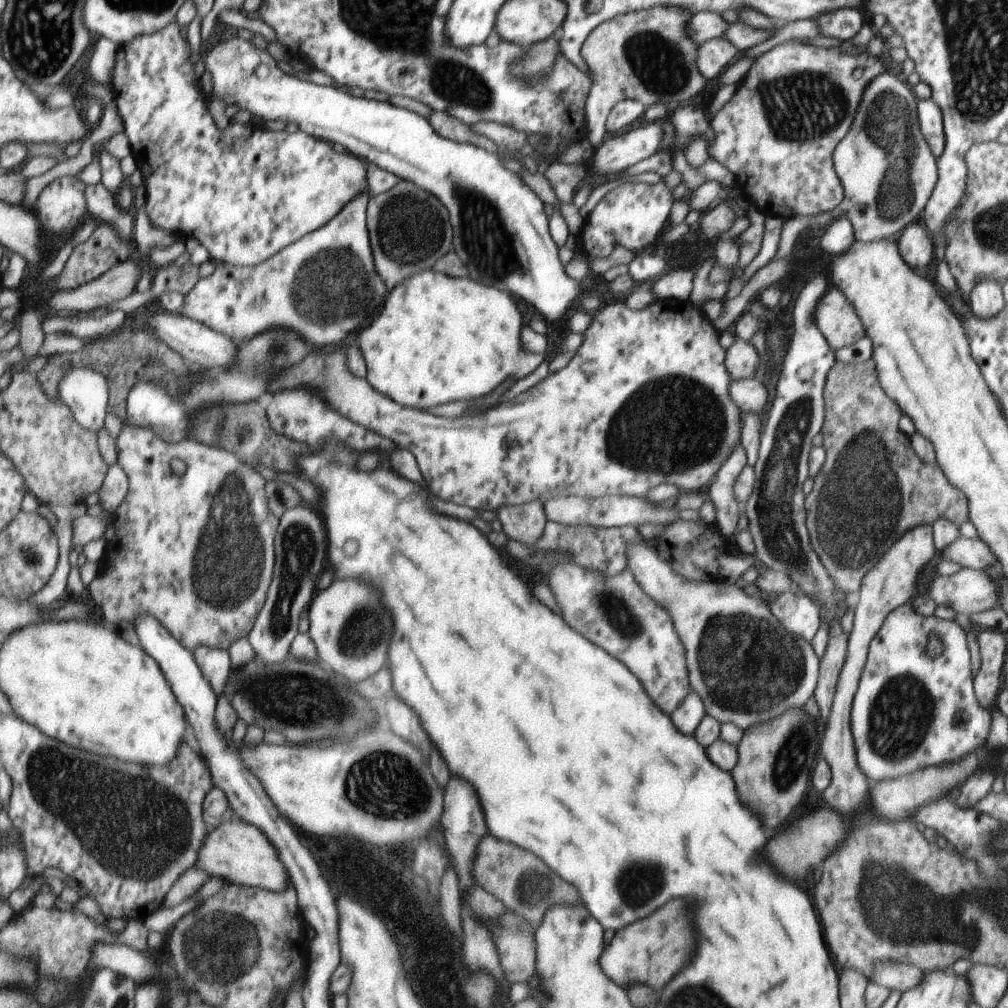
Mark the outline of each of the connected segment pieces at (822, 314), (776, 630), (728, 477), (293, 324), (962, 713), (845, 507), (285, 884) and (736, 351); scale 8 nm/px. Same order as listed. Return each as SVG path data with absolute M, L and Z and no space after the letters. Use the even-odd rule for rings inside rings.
M830 288L826 296L820 298L814 320L836 351L853 345L866 334L854 306L838 288Z
M646 541L628 548L627 570L632 570L642 590L669 614L674 630L684 644L689 686L702 697L708 716L721 724L732 722L745 731L811 703L819 682L820 660L810 641L782 626L765 596L750 597L735 585L719 582L684 582L684 576L674 572L674 568L660 559L655 550L650 550Z
M740 444L728 456L723 468L720 468L718 475L710 486L705 489L716 510L716 521L714 524L722 536L727 538L737 532L738 509L742 505L734 498L734 486L736 486L736 480L738 480L738 476L740 476L746 466L746 452Z
M364 192L331 223L324 228L306 235L291 244L278 255L257 266L240 266L230 262L217 265L216 272L209 277L201 277L198 286L186 296L182 316L203 322L210 328L234 338L236 342L258 336L260 332L270 332L274 326L288 326L302 332L308 340L318 346L340 344L350 332L359 332L371 325L379 317L382 304L386 304L388 292L384 282L374 272L374 250L371 248L370 229L367 226L367 204L370 193Z
M901 604L895 608L871 640L870 652L851 708L851 731L864 774L878 782L886 778L914 775L914 772L930 766L955 764L963 760L964 756L984 747L988 728L990 711L979 703L975 688L972 688L970 652L964 630L954 619L916 614L912 604ZM932 632L942 642L942 654L936 658L926 654L926 644Z
M867 360L860 364L842 364L842 362L837 362L831 368L830 374L827 376L826 422L823 423L822 431L826 460L820 472L815 476L813 489L807 496L807 525L811 532L812 548L815 548L817 554L820 555L822 564L824 564L832 580L836 582L836 588L840 588L840 592L844 592L844 594L850 594L850 592L858 590L862 586L862 580L866 578L871 570L874 570L878 566L879 560L892 548L892 544L895 544L896 540L900 540L900 536L904 536L912 528L918 528L918 526L924 526L924 524L934 524L939 518L951 520L952 524L956 524L960 528L964 522L970 520L970 502L967 500L966 493L960 492L960 489L957 489L948 480L946 473L940 468L937 462L928 464L915 450L912 450L913 444L910 444L910 438L904 432L900 432L900 428L898 428L900 418L902 418L902 409L892 397L887 395L887 391L880 384L875 360Z
M234 816L232 822L222 824L218 830L214 830L208 836L208 842L204 846L204 854L200 856L200 868L224 876L230 882L236 884L248 884L248 886L260 886L260 888L272 888L274 892L286 892L292 884L290 870L280 860L278 848L268 840L266 832L262 828L256 828L254 824L244 822L242 818Z
M736 338L728 348L727 368L732 380L754 378L758 364L758 354L750 342Z

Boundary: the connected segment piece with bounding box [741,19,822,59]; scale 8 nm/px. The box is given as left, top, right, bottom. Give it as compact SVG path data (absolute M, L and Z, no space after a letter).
M794 20L788 23L779 25L777 32L764 42L757 44L746 53L742 53L743 56L750 56L750 58L758 58L764 52L768 52L770 49L789 40L822 37L818 26L816 26L815 20Z

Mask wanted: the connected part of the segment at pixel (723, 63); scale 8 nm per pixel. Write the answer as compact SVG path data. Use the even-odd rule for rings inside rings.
M713 38L698 46L697 66L706 79L718 77L740 53L728 38Z

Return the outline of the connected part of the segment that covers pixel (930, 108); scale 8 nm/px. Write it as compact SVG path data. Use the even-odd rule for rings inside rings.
M918 99L919 125L936 158L946 148L946 129L943 127L943 111L932 99Z

